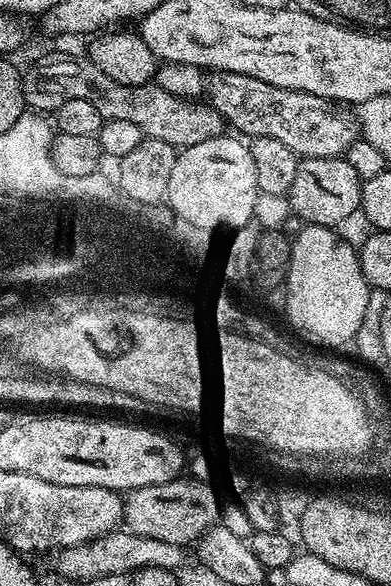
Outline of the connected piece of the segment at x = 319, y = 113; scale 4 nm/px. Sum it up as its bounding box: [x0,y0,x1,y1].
[205,71,357,159]

